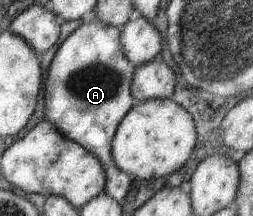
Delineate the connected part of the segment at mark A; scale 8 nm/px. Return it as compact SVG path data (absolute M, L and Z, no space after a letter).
M96 16L88 23L81 23L60 43L47 70L44 81L44 113L57 130L68 139L79 143L86 151L98 158L105 171L105 188L103 189L114 200L124 199L132 175L118 169L111 154L111 141L118 122L124 114L136 104L147 99L170 99L174 89L174 73L164 60L147 61L136 66L124 55L120 40L119 28L103 24Z

